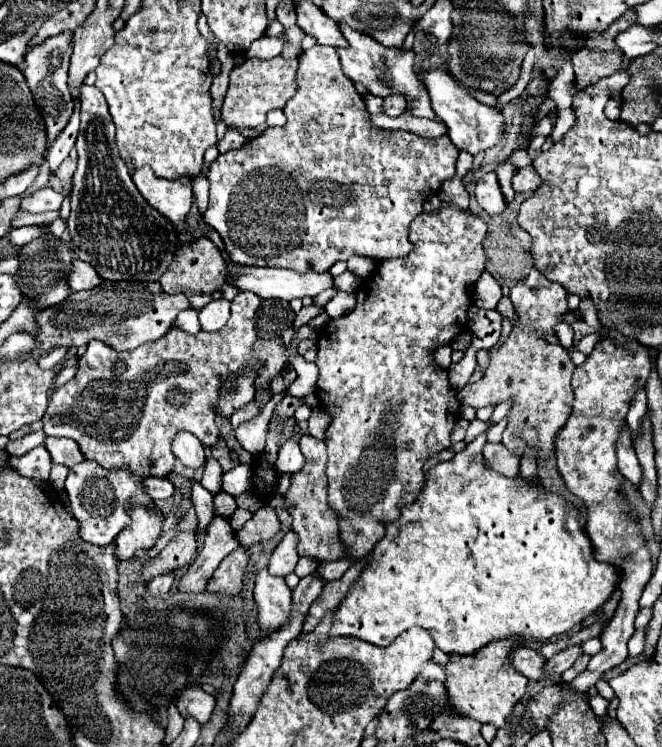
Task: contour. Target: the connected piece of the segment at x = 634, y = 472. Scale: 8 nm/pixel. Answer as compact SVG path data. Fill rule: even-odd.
M626 426L622 430L620 442L616 444L616 452L618 452L618 470L620 470L620 474L626 480L630 480L636 488L640 488L642 466L640 466L640 462L636 458L636 452L634 452L634 446L632 446L632 440L630 440L630 432L628 432Z

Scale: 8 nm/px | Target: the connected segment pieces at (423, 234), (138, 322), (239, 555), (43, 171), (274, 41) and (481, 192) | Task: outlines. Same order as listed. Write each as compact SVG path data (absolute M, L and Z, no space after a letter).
M442 202L434 214L420 214L408 234L414 248L404 258L382 260L374 272L360 282L356 308L342 318L328 320L320 330L316 358L320 374L316 392L322 400L320 408L332 418L326 430L328 506L338 514L340 540L352 564L370 554L374 544L384 536L382 522L396 520L400 508L414 502L414 496L426 480L426 460L452 444L450 432L460 420L460 402L448 382L446 370L434 362L432 354L468 330L470 288L485 270L484 236L484 220L470 210L458 208L454 202Z
M106 280L92 290L72 292L64 302L60 302L60 306L54 306L54 308L48 308L48 310L36 314L34 320L38 324L38 334L34 336L34 340L38 342L38 346L32 350L32 354L38 360L52 348L86 346L90 340L100 340L100 342L108 344L110 348L114 348L116 352L134 350L146 342L162 338L170 330L178 312L182 312L186 308L190 308L190 306L188 306L188 298L184 298L184 294L164 294L160 290L158 282L108 282Z
M236 548L214 570L212 578L206 584L206 590L220 592L222 596L234 598L242 590L242 576L246 564L248 564L248 554L244 552L244 548Z
M44 160L44 164L40 166L40 174L37 176L33 186L28 189L29 193L33 193L38 191L39 189L47 187L48 182L49 182L48 162Z
M284 32L278 36L262 36L256 42L252 42L248 56L250 58L274 58L284 48Z
M486 172L476 184L476 200L488 214L502 214L506 210L506 202L494 172Z

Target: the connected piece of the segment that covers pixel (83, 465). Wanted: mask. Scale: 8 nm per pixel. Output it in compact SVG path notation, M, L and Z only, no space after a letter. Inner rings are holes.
M80 462L76 464L66 478L66 494L70 500L70 512L80 522L80 536L94 546L108 546L124 526L128 526L130 518L126 514L126 502L136 492L144 492L140 486L142 478L128 474L126 470L104 470L96 466L96 462Z

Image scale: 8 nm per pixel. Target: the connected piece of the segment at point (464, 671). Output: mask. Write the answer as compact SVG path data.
M512 636L504 640L494 640L482 650L468 656L450 656L450 662L444 666L444 672L448 698L452 698L456 710L462 710L462 714L468 714L470 718L482 724L492 722L498 728L506 724L506 716L512 712L514 704L524 696L528 686L528 678L522 672L514 670L514 666L510 664L510 654L518 646L516 642L516 636Z

